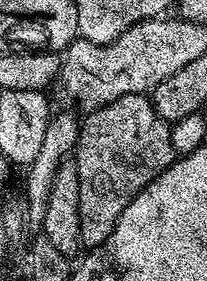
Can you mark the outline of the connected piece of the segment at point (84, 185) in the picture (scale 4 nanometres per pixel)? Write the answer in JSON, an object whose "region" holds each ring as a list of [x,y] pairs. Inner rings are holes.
{"region":[[[136,92],[84,115],[73,159],[80,176],[80,238],[92,250],[111,236],[123,210],[174,163],[177,153],[170,123],[155,110],[146,93]]]}

